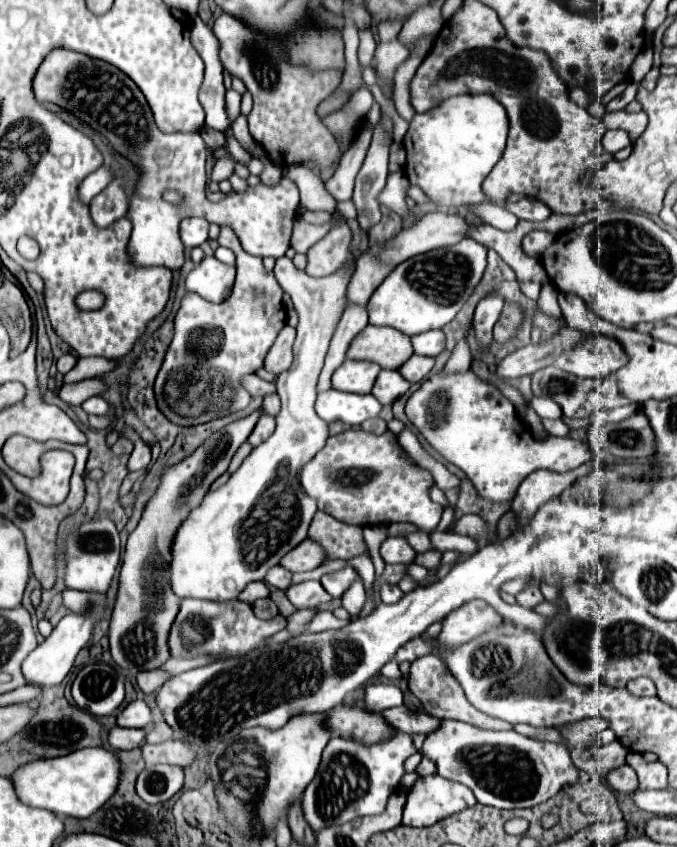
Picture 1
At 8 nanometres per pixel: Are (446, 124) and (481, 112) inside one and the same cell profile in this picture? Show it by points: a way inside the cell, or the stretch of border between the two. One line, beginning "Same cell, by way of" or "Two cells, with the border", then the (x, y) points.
Same cell, by way of (481, 124)

